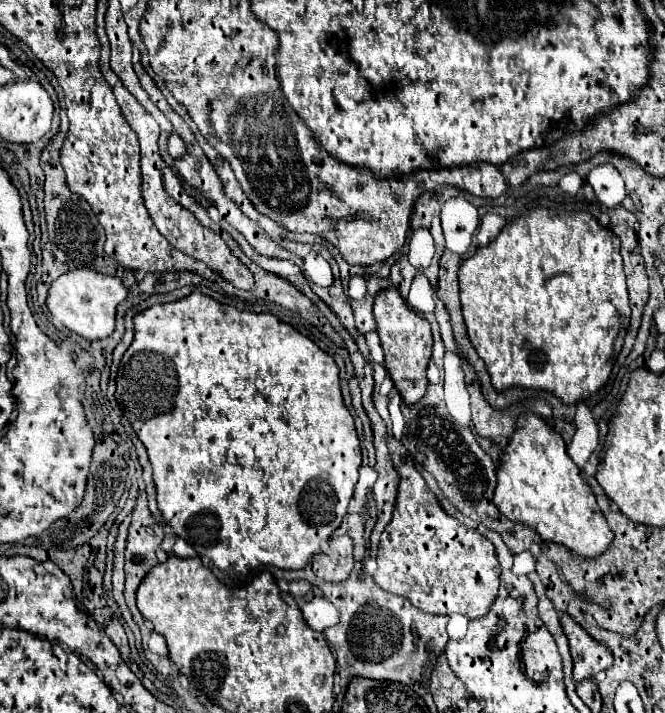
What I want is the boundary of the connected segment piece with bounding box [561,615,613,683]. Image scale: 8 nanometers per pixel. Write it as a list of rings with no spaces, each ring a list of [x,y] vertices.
[[[569,615],[561,617],[563,633],[569,639],[569,649],[573,657],[573,681],[585,681],[595,677],[599,671],[611,667],[613,657],[611,651],[597,643],[579,623],[575,623]]]

